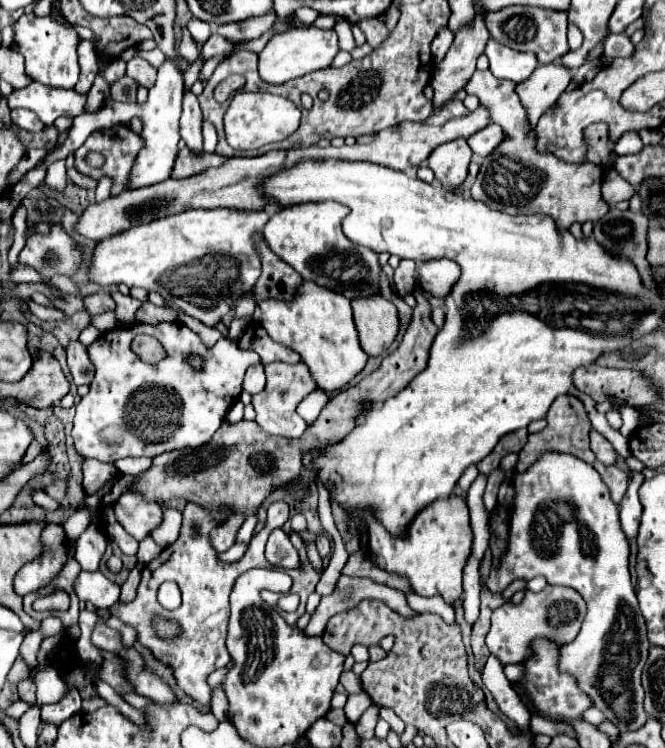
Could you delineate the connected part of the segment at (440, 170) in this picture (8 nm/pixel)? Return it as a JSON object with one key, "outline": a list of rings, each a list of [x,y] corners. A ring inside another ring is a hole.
{"outline":[[[463,138],[455,142],[445,142],[427,158],[429,168],[435,172],[435,178],[447,192],[455,192],[463,186],[467,178],[467,166],[471,162],[471,148]]]}

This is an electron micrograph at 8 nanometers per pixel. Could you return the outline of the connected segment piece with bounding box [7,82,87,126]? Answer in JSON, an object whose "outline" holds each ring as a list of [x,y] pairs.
{"outline":[[[31,82],[27,88],[15,90],[7,98],[7,104],[9,108],[29,108],[39,116],[45,126],[51,126],[59,116],[75,118],[79,114],[85,114],[87,94]]]}

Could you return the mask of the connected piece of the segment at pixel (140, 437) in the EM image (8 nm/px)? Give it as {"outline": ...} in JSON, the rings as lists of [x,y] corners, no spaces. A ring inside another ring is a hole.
{"outline":[[[165,322],[159,326],[147,326],[147,324],[119,326],[111,332],[101,334],[89,346],[89,354],[95,366],[95,378],[91,382],[89,394],[83,396],[77,404],[71,438],[79,456],[95,458],[99,462],[115,462],[123,456],[155,458],[157,454],[163,454],[163,452],[181,450],[181,448],[199,448],[207,444],[211,436],[217,432],[217,428],[221,426],[233,402],[239,398],[245,370],[253,364],[259,364],[259,354],[251,350],[241,350],[237,342],[227,338],[221,338],[213,348],[207,348],[193,330],[189,330],[187,326],[179,322],[173,322],[173,324]],[[137,334],[149,334],[157,338],[165,346],[167,358],[153,366],[141,362],[129,348],[131,340]],[[187,354],[201,354],[205,358],[203,370],[193,370],[185,362]]]}

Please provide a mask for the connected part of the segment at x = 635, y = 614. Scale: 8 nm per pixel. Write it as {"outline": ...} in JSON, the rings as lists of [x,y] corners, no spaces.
{"outline":[[[543,452],[527,472],[521,472],[513,480],[515,502],[509,522],[507,550],[499,556],[499,564],[491,564],[485,588],[491,594],[501,594],[513,580],[531,580],[535,576],[545,576],[547,584],[569,586],[577,590],[587,602],[587,616],[583,620],[579,636],[561,648],[559,670],[569,672],[579,688],[591,698],[593,706],[599,708],[609,722],[613,722],[621,732],[639,730],[647,722],[643,710],[643,686],[641,668],[649,656],[649,640],[645,620],[641,616],[637,596],[629,574],[629,542],[619,526],[619,508],[611,502],[607,486],[599,478],[599,472],[591,464],[561,452]]]}

